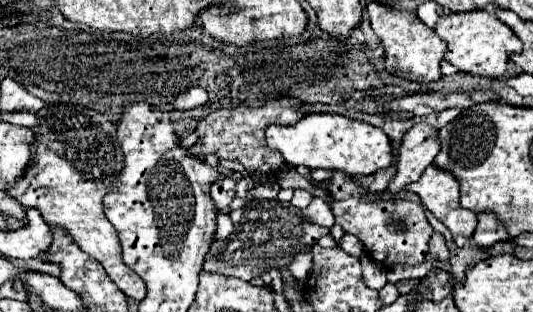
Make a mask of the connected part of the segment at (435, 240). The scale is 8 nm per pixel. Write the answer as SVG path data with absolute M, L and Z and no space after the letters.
M433 232L431 240L429 240L429 254L435 256L437 262L447 262L449 260L449 250L447 250L447 244L445 244L443 234Z

